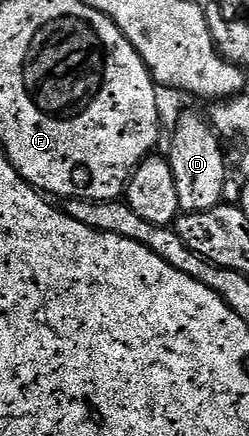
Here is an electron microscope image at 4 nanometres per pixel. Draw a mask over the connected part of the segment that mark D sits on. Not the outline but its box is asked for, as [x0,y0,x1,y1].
[169,115,229,213]

